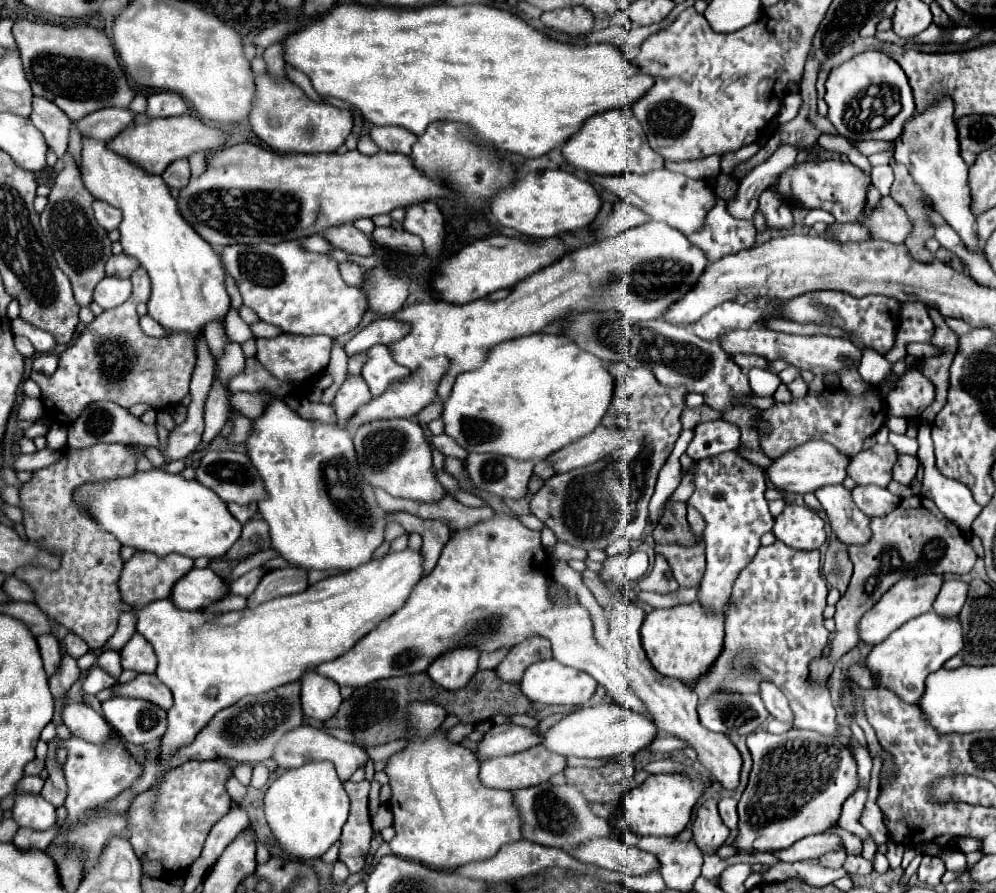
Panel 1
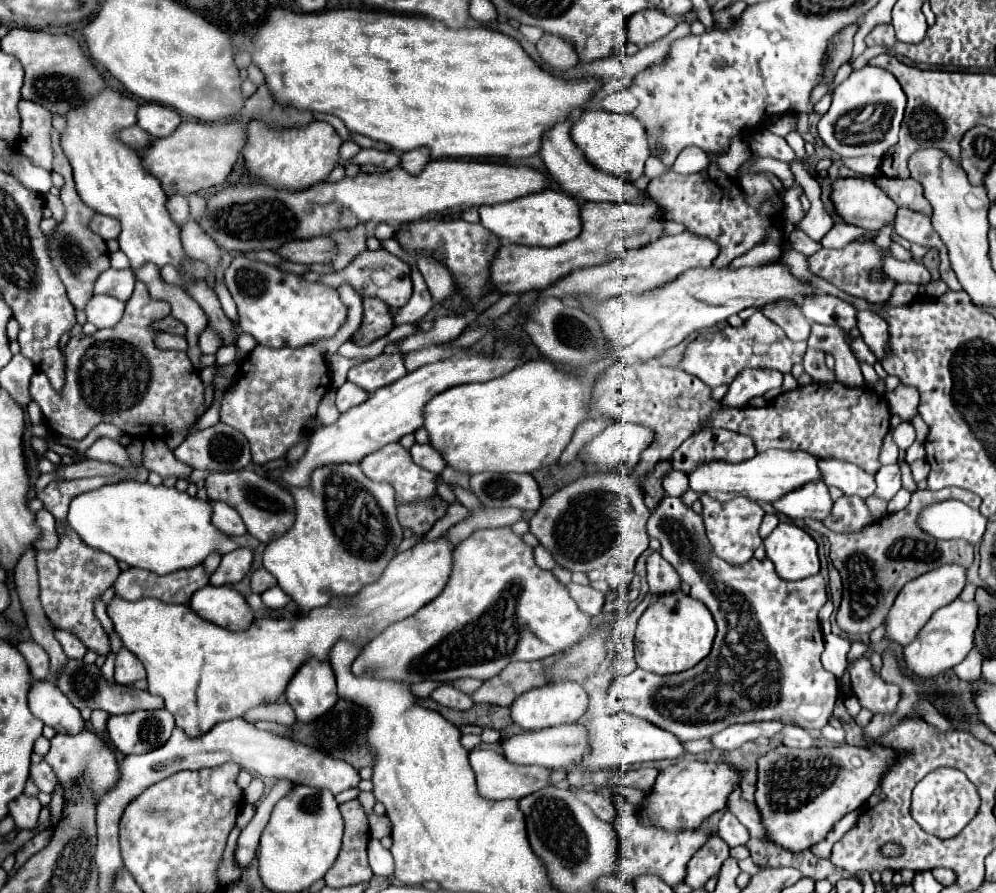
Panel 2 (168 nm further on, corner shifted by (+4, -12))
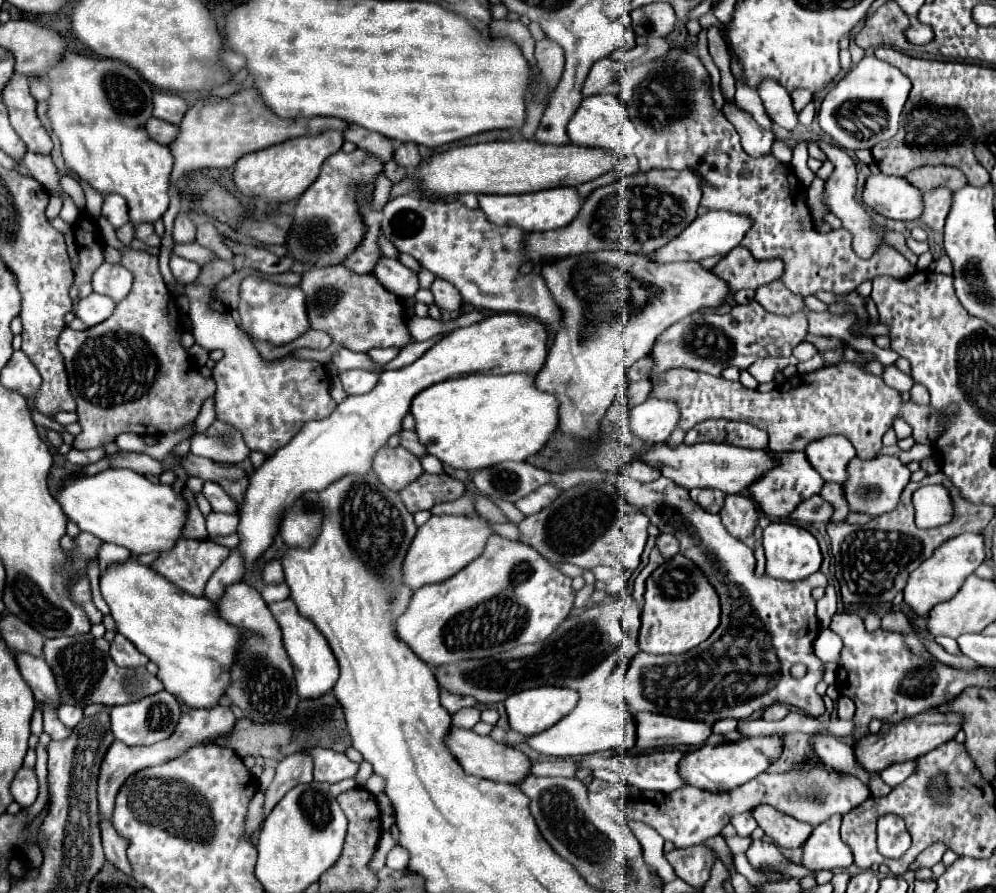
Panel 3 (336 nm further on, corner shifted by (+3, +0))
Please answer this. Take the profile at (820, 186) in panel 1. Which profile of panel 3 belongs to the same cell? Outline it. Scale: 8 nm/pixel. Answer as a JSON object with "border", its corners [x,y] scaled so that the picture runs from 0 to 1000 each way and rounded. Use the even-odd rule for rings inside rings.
{"border":[[[874,196],[868,205],[868,216],[866,216],[866,225],[879,234],[881,239],[893,243],[893,245],[901,245],[901,247],[919,247],[925,243],[927,239],[927,214],[917,209],[909,198],[899,198],[899,196]]]}

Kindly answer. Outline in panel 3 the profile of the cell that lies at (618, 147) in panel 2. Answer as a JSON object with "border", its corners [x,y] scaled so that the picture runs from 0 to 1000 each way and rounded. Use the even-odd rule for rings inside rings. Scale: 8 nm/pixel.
{"border":[[[593,106],[585,109],[583,118],[579,120],[577,129],[573,131],[569,140],[569,151],[573,160],[589,162],[589,165],[601,165],[607,169],[613,169],[617,174],[626,174],[630,178],[636,176],[636,165],[642,158],[642,151],[638,147],[638,140],[626,120],[626,115],[617,106]]]}

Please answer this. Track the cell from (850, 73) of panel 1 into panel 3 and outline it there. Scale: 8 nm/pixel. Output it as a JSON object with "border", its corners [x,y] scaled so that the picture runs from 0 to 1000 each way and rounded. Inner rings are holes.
{"border":[[[870,59],[828,106],[828,111],[824,115],[824,122],[822,122],[822,131],[820,131],[822,140],[830,151],[834,151],[838,156],[838,160],[842,165],[848,165],[848,167],[874,167],[879,160],[895,156],[901,149],[903,131],[905,131],[907,118],[909,118],[909,113],[913,109],[913,102],[915,102],[915,93],[903,77],[899,77],[897,73],[881,66],[877,59]],[[844,118],[885,118],[885,122],[893,122],[893,140],[885,140],[885,144],[881,149],[874,149],[868,156],[866,153],[856,153],[856,149],[852,149],[850,144],[844,144],[844,135],[840,135],[840,122],[844,122]]]}

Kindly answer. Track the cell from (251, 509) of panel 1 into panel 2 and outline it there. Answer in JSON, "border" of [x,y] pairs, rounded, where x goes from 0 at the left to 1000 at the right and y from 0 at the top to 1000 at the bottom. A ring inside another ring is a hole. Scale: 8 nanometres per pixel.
{"border":[[[215,561],[213,568],[215,568],[213,583],[215,583],[215,588],[219,592],[223,592],[225,597],[229,597],[231,601],[237,601],[237,599],[245,599],[247,597],[245,586],[241,583],[241,577],[231,566],[225,566],[223,561]]]}

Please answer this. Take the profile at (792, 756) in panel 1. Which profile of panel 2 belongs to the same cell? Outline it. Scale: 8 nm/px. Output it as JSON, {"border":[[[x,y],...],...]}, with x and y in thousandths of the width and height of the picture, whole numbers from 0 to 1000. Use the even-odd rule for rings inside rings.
{"border":[[[781,834],[779,839],[761,848],[761,877],[759,877],[759,904],[769,931],[771,942],[777,946],[801,955],[813,951],[815,946],[829,940],[835,926],[853,908],[863,906],[869,895],[882,884],[886,866],[894,859],[898,843],[884,834],[876,839],[853,837],[853,834],[821,834],[813,839],[795,839],[789,834]]]}

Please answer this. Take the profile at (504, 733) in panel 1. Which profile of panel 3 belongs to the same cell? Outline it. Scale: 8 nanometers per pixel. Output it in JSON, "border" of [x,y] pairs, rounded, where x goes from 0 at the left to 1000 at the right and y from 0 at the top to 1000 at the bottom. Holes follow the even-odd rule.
{"border":[[[583,783],[579,792],[565,803],[563,810],[555,812],[547,821],[541,821],[539,825],[531,825],[529,832],[541,841],[543,845],[551,848],[583,848],[599,841],[611,841],[611,839],[636,839],[638,828],[640,828],[640,814],[638,814],[638,803],[626,794],[617,792],[611,787],[601,787],[601,785],[589,785]]]}

